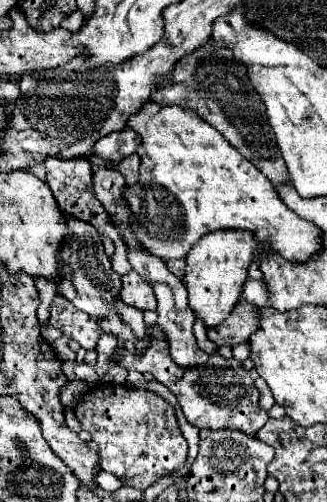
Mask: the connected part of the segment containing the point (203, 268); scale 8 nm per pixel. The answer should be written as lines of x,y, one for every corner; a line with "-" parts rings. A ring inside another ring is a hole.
215,231
203,235
199,243
189,251
185,259
185,287
189,291
189,307
197,319
203,321
207,329
219,325
229,317
231,309
237,305
247,281
247,267
253,261
257,249
255,237
249,231

